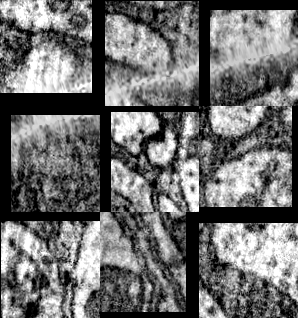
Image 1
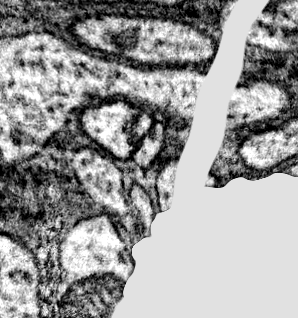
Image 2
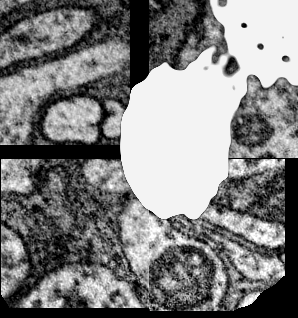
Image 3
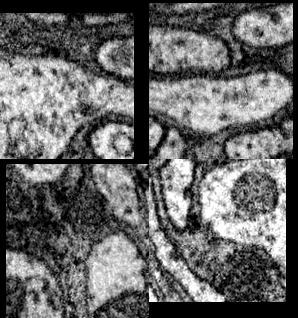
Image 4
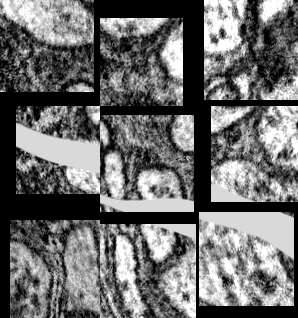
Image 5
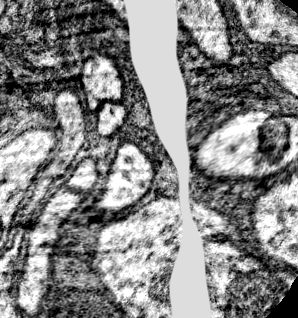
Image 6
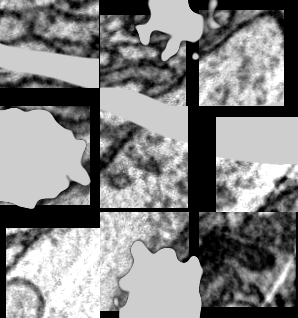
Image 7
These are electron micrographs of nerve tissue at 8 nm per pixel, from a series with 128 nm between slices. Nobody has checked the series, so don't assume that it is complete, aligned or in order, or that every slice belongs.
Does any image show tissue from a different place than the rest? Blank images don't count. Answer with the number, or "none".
7

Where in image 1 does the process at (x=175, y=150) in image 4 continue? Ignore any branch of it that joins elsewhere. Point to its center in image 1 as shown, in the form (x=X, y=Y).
(x=161, y=150)

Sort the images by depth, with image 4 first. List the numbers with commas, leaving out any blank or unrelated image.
4, 2, 3, 1, 6, 5

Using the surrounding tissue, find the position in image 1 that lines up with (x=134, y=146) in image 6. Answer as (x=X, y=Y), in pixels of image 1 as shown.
(x=187, y=152)

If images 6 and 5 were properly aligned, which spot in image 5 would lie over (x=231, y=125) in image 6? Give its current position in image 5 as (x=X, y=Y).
(x=183, y=132)

